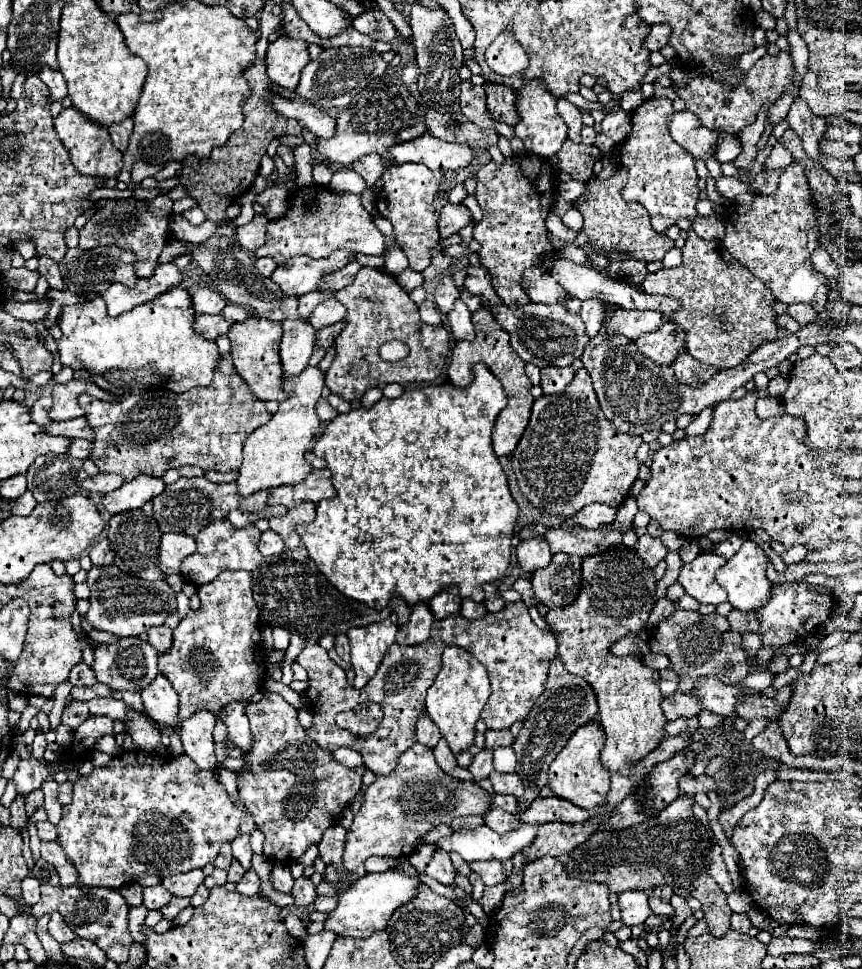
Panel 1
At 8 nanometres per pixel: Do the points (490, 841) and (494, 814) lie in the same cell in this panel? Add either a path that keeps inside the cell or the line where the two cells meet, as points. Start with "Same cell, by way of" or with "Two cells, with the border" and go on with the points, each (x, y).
Two cells, with the border (485, 824), (487, 824), (491, 829), (493, 829), (493, 831), (496, 831), (500, 834), (505, 834), (511, 832), (512, 830), (520, 829), (522, 822)

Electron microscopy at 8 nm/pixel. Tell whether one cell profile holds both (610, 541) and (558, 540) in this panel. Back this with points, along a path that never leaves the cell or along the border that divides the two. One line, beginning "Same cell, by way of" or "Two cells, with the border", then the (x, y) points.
Same cell, by way of (591, 536)

